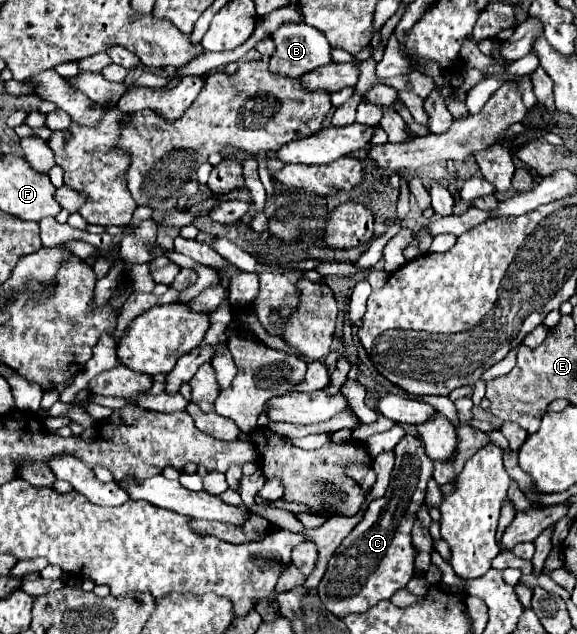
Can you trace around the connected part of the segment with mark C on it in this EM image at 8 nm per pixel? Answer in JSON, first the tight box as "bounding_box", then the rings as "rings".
{"bounding_box":[316,436,432,618],"rings":[[[404,436],[394,448],[396,464],[386,494],[370,502],[362,522],[342,540],[328,562],[316,594],[328,612],[338,618],[366,612],[374,604],[388,600],[396,590],[404,588],[414,576],[414,552],[410,542],[412,522],[426,498],[426,484],[432,478],[432,460],[424,452],[424,444],[416,436]]]}

